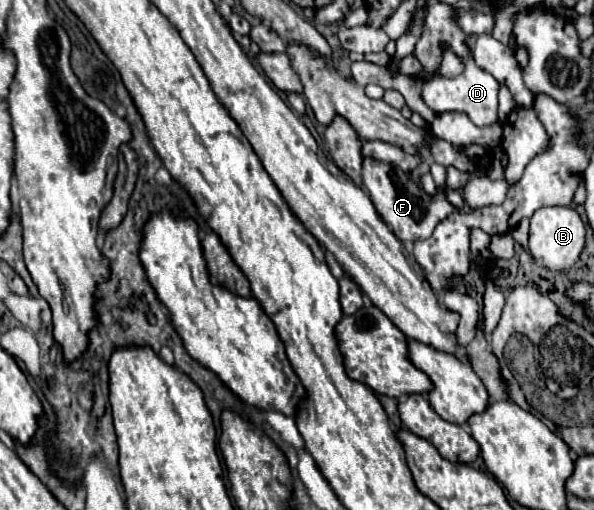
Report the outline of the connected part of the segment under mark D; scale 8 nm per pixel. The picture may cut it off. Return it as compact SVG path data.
M468 57L464 61L464 71L458 77L450 79L450 77L434 75L428 81L424 81L422 97L434 113L466 113L474 125L486 127L498 121L498 89L500 83L490 73L480 69L472 61L472 57Z

